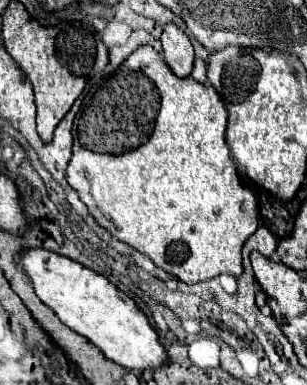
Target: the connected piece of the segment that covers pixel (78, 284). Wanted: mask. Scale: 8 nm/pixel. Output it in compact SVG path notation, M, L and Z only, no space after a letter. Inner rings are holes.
M30 249L20 253L24 271L34 281L34 291L44 305L48 305L58 319L72 331L94 343L106 359L132 369L158 369L166 365L168 353L160 343L160 335L150 325L146 313L142 313L132 297L118 291L106 277L92 269L46 249Z

